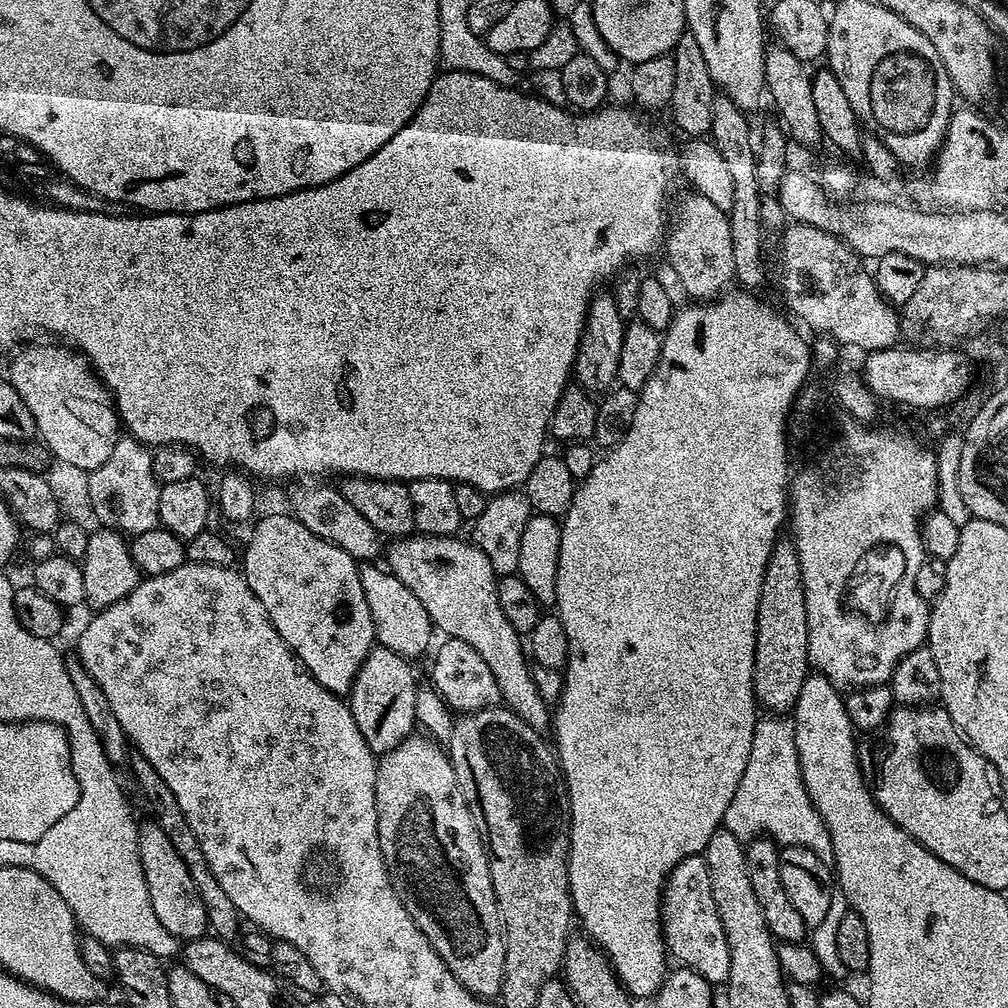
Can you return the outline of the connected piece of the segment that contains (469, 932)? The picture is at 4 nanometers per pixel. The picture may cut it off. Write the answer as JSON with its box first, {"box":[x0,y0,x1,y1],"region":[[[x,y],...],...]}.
{"box":[374,734,504,998],"region":[[[427,734],[407,736],[401,744],[394,746],[394,750],[385,752],[379,757],[376,765],[374,798],[378,810],[378,842],[382,850],[382,858],[388,867],[388,877],[392,880],[394,890],[400,901],[406,906],[410,918],[414,918],[418,930],[422,930],[422,934],[426,934],[426,938],[430,942],[430,946],[434,946],[438,958],[442,958],[442,962],[446,962],[446,966],[452,971],[454,978],[458,978],[458,982],[462,982],[462,986],[466,986],[466,990],[470,990],[481,998],[499,997],[500,988],[504,985],[504,934],[500,922],[500,912],[496,908],[494,886],[490,882],[488,851],[484,849],[484,842],[480,838],[480,831],[476,829],[472,811],[469,810],[466,798],[458,786],[458,778],[452,765],[451,756]]]}

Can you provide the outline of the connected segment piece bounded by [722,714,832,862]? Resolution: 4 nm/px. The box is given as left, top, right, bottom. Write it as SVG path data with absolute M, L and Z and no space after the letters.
M768 714L757 719L754 742L746 758L746 770L738 781L738 790L726 806L722 827L730 830L741 842L751 842L760 837L776 841L780 846L802 846L814 850L818 858L832 859L832 843L828 827L818 814L806 786L798 762L796 722L784 714Z

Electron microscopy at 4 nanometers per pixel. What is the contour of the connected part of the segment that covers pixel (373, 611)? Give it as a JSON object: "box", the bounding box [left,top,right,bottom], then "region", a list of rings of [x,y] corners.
{"box":[359,562,432,658],"region":[[[364,562],[359,565],[362,578],[362,594],[366,594],[366,606],[370,606],[370,618],[374,618],[376,644],[386,650],[394,650],[394,654],[415,658],[420,656],[428,647],[431,649],[432,619],[426,614],[426,606],[414,598],[414,590],[406,586],[396,575],[389,572],[387,567],[376,562]]]}

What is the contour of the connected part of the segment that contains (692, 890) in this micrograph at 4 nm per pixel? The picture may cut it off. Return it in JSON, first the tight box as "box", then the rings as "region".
{"box":[660,855,730,986],"region":[[[703,855],[682,858],[674,866],[660,893],[660,926],[664,930],[664,947],[683,967],[696,971],[711,986],[723,985],[730,970],[730,946],[726,942],[726,930],[722,930],[722,918],[718,918],[718,906],[714,902],[714,890],[710,890],[710,870]]]}

